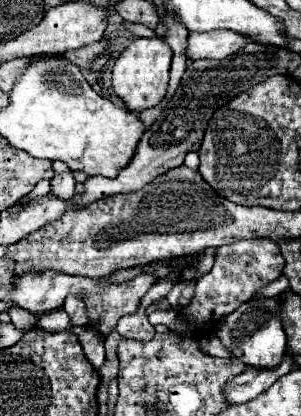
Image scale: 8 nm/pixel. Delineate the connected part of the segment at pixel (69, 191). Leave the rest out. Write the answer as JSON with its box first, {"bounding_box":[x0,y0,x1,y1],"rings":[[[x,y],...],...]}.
{"bounding_box":[50,172,76,198],"rings":[[[62,172],[62,174],[56,174],[52,180],[50,180],[50,184],[52,184],[52,194],[54,196],[62,196],[62,198],[70,198],[72,194],[74,194],[74,184],[76,184],[76,180],[74,180],[74,176],[70,174],[70,172]]]}

